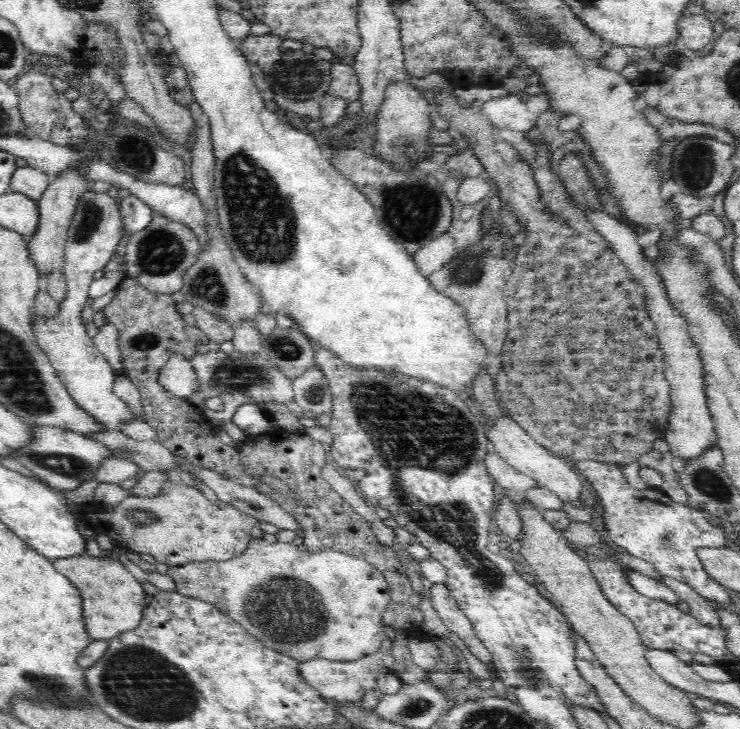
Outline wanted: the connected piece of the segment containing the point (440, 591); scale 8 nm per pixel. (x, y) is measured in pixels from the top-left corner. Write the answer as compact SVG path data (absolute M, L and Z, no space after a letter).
M434 584L430 588L430 598L434 610L438 616L444 621L444 624L454 633L458 638L464 640L465 645L474 657L481 660L490 668L492 662L490 651L484 646L484 643L476 636L474 626L470 619L464 614L464 611L458 606L454 596L446 587L446 584Z

